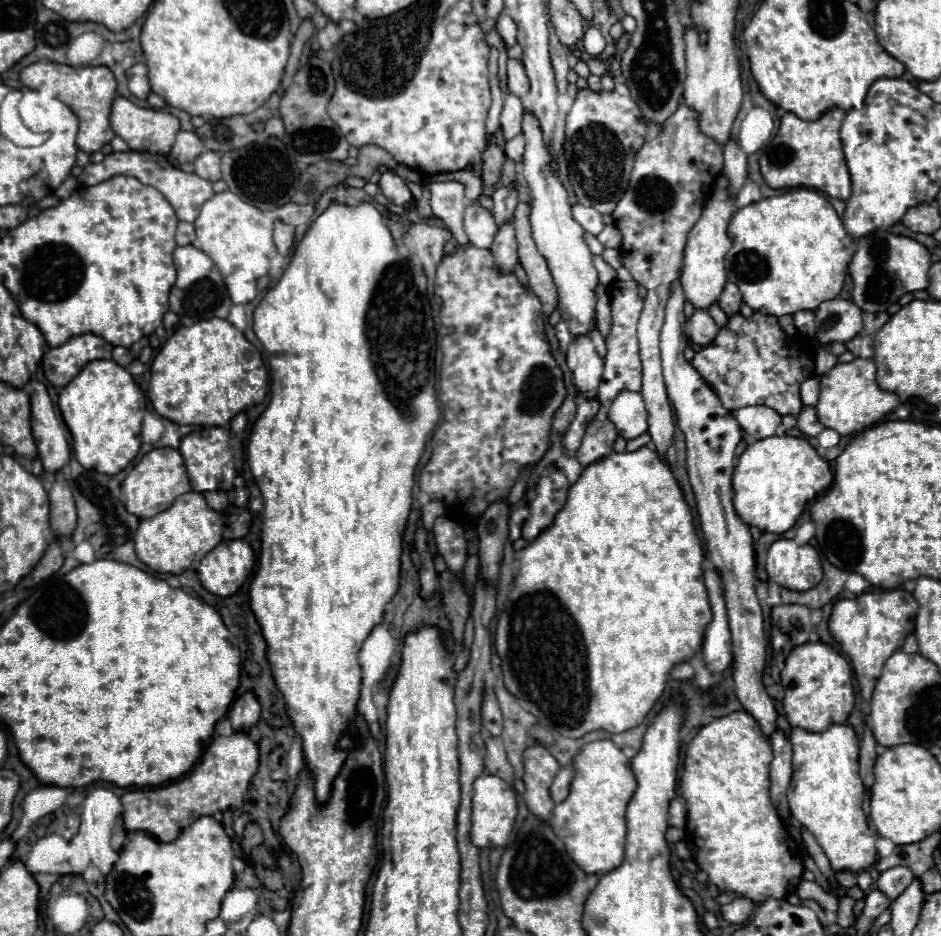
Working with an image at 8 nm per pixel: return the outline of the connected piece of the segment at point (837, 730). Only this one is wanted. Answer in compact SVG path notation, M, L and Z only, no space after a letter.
M832 723L828 731L810 733L794 727L792 743L792 781L788 805L794 815L818 841L834 871L862 871L876 861L876 833L866 823L862 811L864 785L858 775L858 737L850 725Z

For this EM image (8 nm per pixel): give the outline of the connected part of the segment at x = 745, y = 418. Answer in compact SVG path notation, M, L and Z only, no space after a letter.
M766 405L742 407L742 409L734 411L734 417L740 423L740 427L744 429L744 433L748 433L754 439L764 439L764 437L776 435L776 431L782 423L782 417Z

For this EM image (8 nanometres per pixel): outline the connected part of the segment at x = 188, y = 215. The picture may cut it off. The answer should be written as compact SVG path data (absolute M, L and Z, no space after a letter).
M124 151L124 153L110 153L104 157L102 163L94 165L94 163L88 163L82 171L82 175L78 177L82 185L98 185L114 175L130 175L130 177L136 177L140 179L144 185L150 185L154 189L158 189L168 201L170 205L174 207L176 211L176 217L180 221L188 221L192 223L196 217L198 217L198 211L202 207L202 203L206 203L214 191L212 191L212 183L198 177L196 173L184 173L180 171L178 167L170 165L166 161L164 155L152 155L152 153L138 153L138 151Z

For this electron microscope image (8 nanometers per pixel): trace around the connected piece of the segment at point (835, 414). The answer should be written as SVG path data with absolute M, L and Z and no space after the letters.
M856 357L850 363L838 363L828 373L822 375L822 389L820 389L820 401L816 405L816 415L824 427L830 427L840 435L850 435L872 427L890 411L894 411L898 403L900 403L898 395L882 391L878 387L874 361Z

